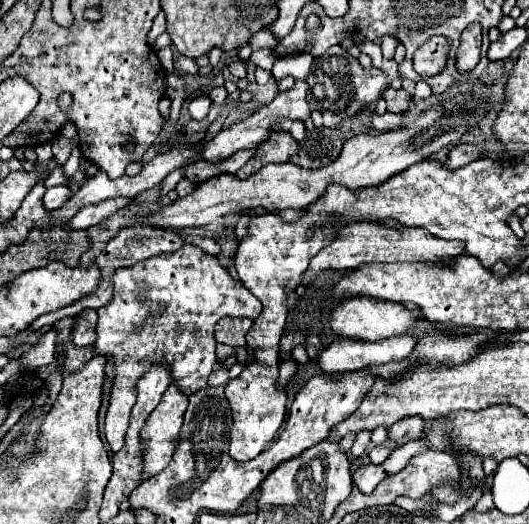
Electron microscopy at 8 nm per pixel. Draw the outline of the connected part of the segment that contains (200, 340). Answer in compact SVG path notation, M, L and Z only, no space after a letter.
M183 244L177 252L159 254L141 264L119 268L113 274L113 298L97 310L97 340L87 348L73 344L71 318L61 318L53 324L57 332L57 352L61 368L77 372L95 354L113 358L115 376L109 396L109 408L105 418L105 438L113 452L121 450L129 424L129 414L135 404L135 382L143 376L153 362L165 362L171 366L173 382L191 396L207 386L211 372L237 364L235 356L219 360L215 354L215 324L225 316L255 318L261 312L261 302L239 282L227 268L219 264L219 258L205 250Z

